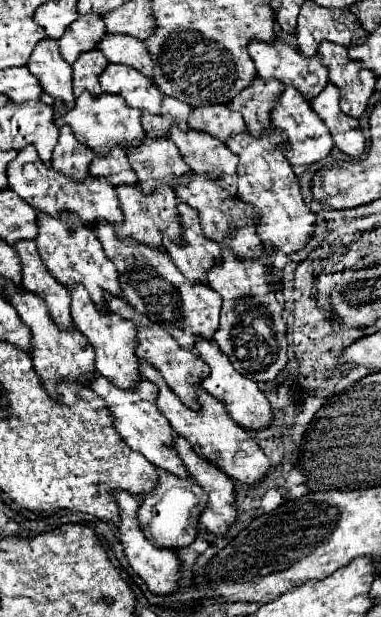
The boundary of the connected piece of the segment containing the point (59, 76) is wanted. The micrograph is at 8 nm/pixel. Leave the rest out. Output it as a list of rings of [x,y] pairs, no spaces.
[[[44,37],[44,41],[38,41],[30,61],[28,69],[32,75],[38,77],[42,89],[50,93],[52,97],[58,97],[66,103],[66,107],[72,105],[74,93],[72,93],[72,67],[60,57],[58,43],[50,37]]]

